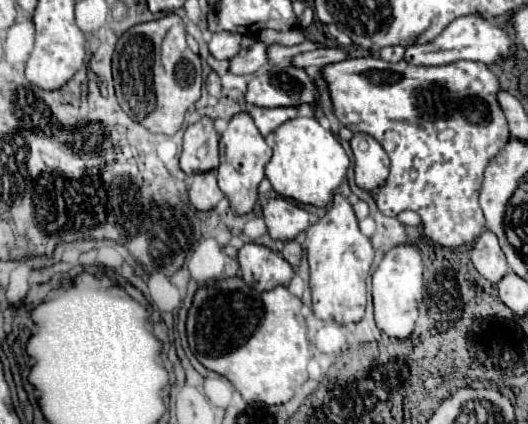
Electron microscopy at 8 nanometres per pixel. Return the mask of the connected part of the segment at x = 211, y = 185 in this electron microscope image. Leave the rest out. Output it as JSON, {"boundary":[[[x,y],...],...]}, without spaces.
{"boundary":[[[199,172],[193,174],[189,186],[189,200],[197,210],[211,210],[223,198],[221,188],[217,186],[217,172]]]}

